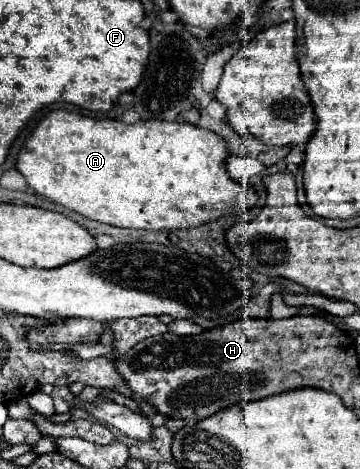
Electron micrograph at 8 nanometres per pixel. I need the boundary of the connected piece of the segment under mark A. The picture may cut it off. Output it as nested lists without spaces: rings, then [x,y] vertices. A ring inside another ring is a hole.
[[[54,109],[50,113],[46,113],[38,123],[36,127],[32,129],[32,133],[28,135],[26,139],[26,147],[18,153],[16,157],[16,169],[26,177],[26,183],[28,187],[46,197],[48,201],[52,203],[58,203],[58,205],[64,205],[88,219],[94,219],[94,221],[100,221],[100,223],[108,223],[108,225],[116,225],[116,227],[132,227],[132,229],[148,229],[148,231],[160,231],[160,229],[186,229],[186,227],[198,227],[206,221],[214,221],[218,217],[236,217],[240,213],[244,213],[246,209],[250,207],[256,207],[256,193],[254,189],[250,187],[242,187],[238,183],[234,183],[226,169],[224,169],[224,159],[228,157],[228,149],[226,149],[226,143],[224,139],[218,139],[216,133],[208,131],[208,129],[198,129],[198,127],[192,127],[188,123],[168,123],[168,121],[138,121],[134,125],[126,125],[118,119],[92,119],[92,117],[86,117],[86,115],[80,115],[80,113],[74,113],[74,111],[64,111],[64,109]]]

